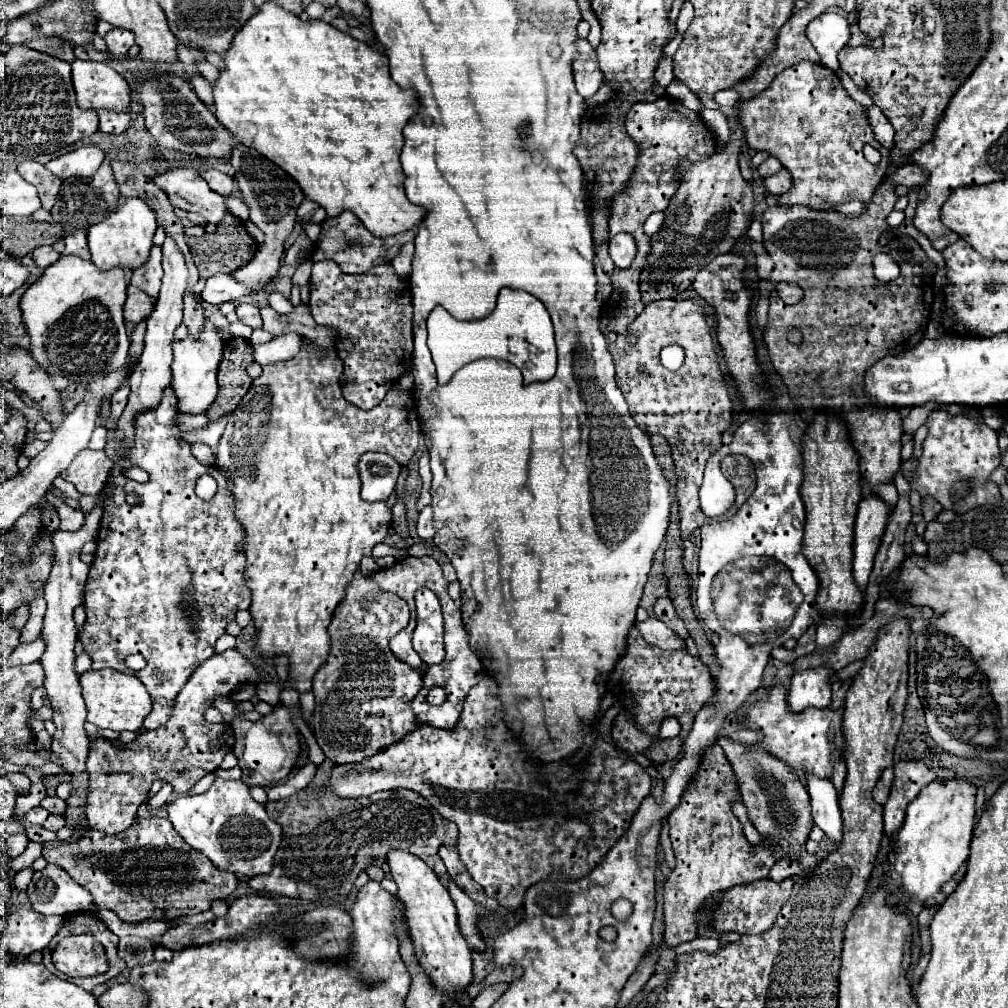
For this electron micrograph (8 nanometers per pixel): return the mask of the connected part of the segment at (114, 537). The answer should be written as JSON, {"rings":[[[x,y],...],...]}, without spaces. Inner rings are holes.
{"rings":[[[165,389],[163,401],[157,409],[151,409],[135,419],[135,443],[127,451],[131,461],[143,467],[149,473],[147,483],[135,483],[125,479],[117,469],[117,447],[113,443],[115,431],[107,433],[105,453],[115,461],[111,471],[113,485],[105,487],[103,493],[111,493],[105,513],[99,527],[97,537],[97,553],[91,563],[89,579],[85,585],[85,611],[87,621],[79,633],[79,641],[83,649],[93,661],[93,669],[115,667],[117,671],[129,673],[125,667],[125,657],[131,653],[141,653],[147,659],[147,667],[143,671],[133,671],[137,679],[145,685],[151,695],[153,709],[147,715],[143,727],[155,729],[167,723],[171,717],[171,709],[183,685],[189,681],[191,673],[215,655],[215,641],[225,633],[229,619],[235,619],[239,609],[249,609],[251,591],[245,585],[245,557],[235,551],[237,543],[243,539],[243,527],[235,521],[233,507],[235,501],[231,491],[227,489],[227,477],[217,467],[201,465],[193,455],[185,441],[181,441],[179,429],[173,423],[177,415],[173,389]],[[209,473],[215,477],[219,489],[211,501],[203,501],[195,495],[195,481]],[[125,491],[135,491],[141,497],[141,505],[131,507],[125,503]]]}

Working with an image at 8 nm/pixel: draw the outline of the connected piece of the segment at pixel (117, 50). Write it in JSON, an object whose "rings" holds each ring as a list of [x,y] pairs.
{"rings":[[[113,29],[105,35],[105,43],[107,43],[107,51],[113,57],[123,57],[129,53],[133,41],[133,33],[127,29]]]}

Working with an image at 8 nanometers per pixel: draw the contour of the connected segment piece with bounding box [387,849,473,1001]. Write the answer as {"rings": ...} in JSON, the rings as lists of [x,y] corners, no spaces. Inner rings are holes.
{"rings":[[[393,849],[387,855],[387,863],[391,867],[391,877],[399,887],[397,897],[399,901],[403,901],[403,911],[407,917],[419,965],[429,973],[433,983],[447,993],[451,1001],[457,1001],[455,991],[465,989],[473,979],[473,963],[467,941],[457,927],[457,913],[449,891],[439,883],[433,869],[427,863],[419,861],[419,857],[411,857],[411,853]]]}

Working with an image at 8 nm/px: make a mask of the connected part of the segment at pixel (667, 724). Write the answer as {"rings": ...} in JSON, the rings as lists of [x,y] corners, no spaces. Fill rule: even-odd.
{"rings":[[[665,719],[657,737],[659,739],[671,739],[671,737],[677,737],[679,731],[681,731],[681,727],[679,727],[679,723],[675,719]]]}

